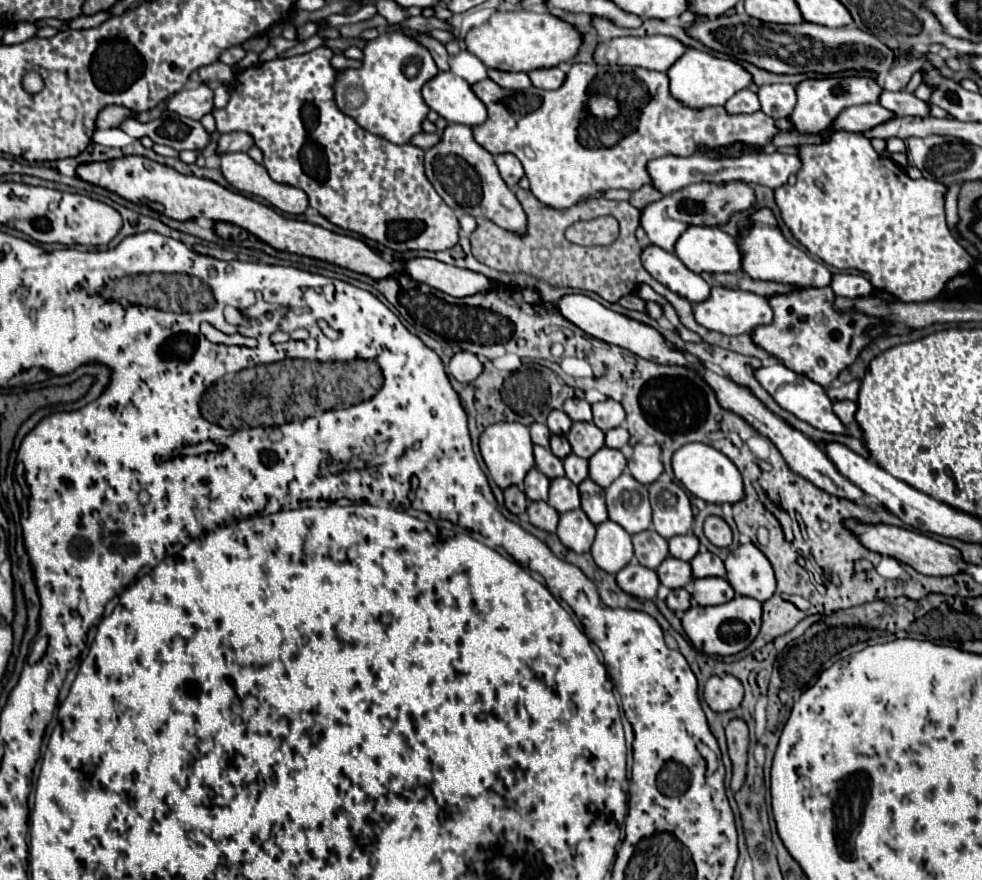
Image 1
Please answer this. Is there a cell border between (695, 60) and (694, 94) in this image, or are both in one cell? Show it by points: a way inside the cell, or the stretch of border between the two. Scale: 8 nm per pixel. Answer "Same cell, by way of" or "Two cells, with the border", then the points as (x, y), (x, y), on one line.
Same cell, by way of (696, 77)

